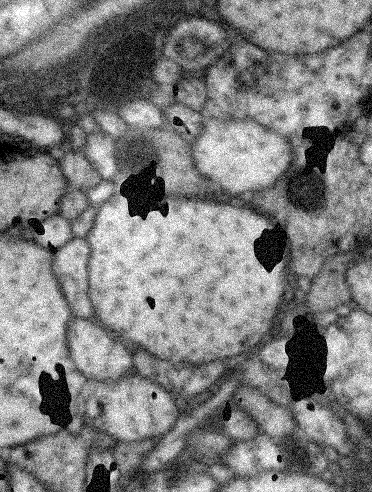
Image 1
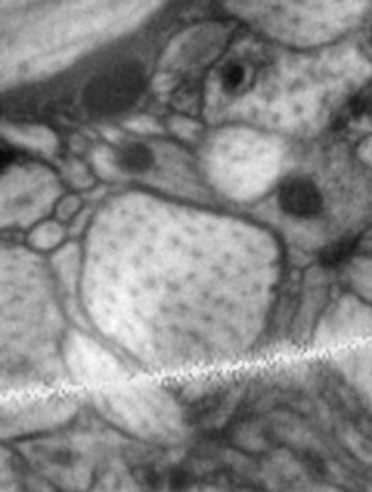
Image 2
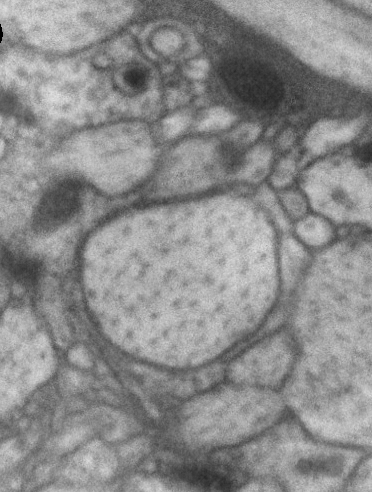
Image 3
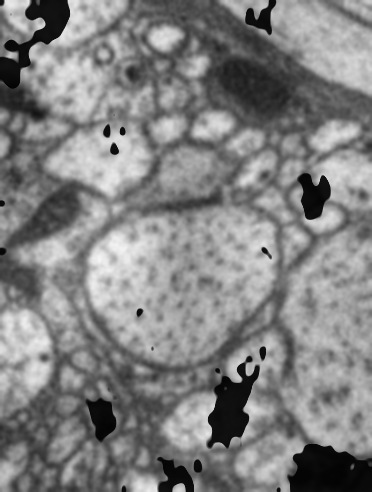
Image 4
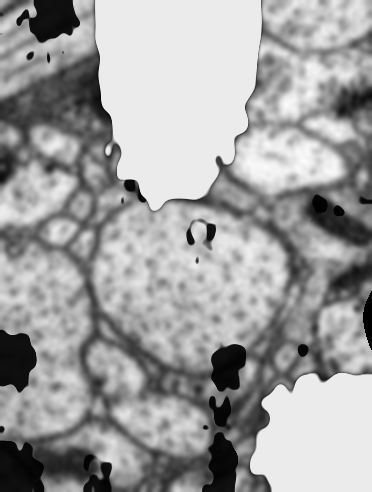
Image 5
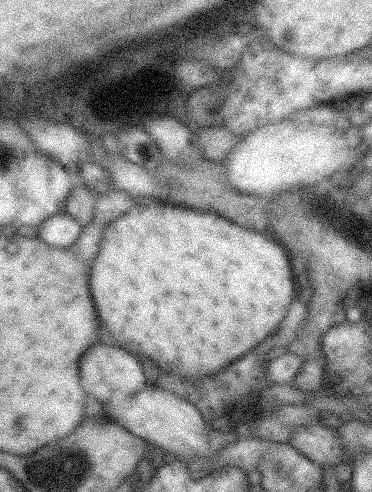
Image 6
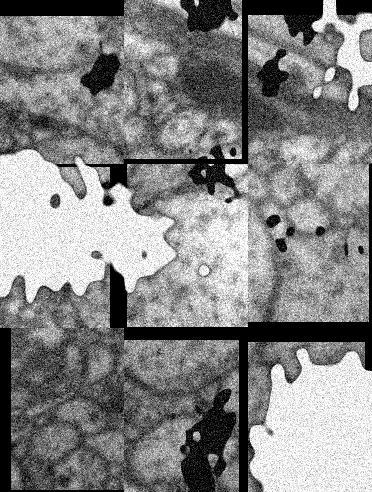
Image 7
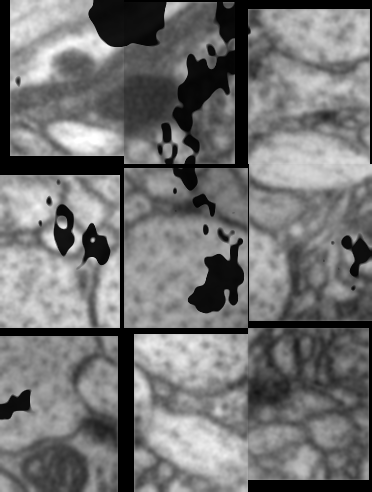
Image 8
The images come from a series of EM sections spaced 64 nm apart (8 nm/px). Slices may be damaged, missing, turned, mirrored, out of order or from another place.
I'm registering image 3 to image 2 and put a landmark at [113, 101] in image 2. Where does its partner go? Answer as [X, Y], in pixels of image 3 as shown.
[251, 89]

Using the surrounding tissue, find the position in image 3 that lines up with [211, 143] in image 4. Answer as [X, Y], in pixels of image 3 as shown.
[209, 136]

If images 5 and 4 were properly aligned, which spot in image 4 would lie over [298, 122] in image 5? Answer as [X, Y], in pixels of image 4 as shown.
[77, 118]

